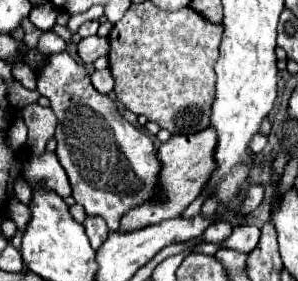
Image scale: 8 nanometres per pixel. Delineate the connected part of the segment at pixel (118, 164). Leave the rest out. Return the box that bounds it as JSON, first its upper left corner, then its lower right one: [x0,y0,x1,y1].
[37,51,161,231]

